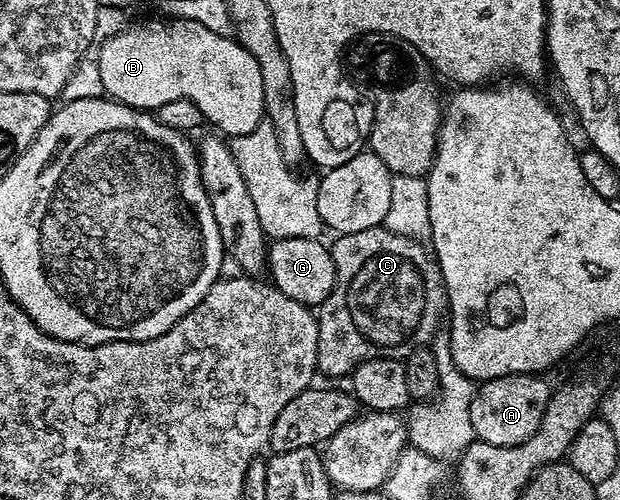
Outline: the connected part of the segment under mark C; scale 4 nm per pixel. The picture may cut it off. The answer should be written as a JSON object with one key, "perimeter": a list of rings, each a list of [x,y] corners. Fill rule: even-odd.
{"perimeter":[[[384,225],[366,228],[366,232],[350,232],[341,234],[335,239],[336,243],[331,243],[330,249],[332,259],[336,265],[336,275],[334,276],[334,288],[330,296],[318,308],[318,352],[316,353],[316,368],[322,375],[328,378],[340,378],[351,375],[356,366],[372,358],[409,358],[414,351],[427,347],[432,339],[436,337],[441,329],[440,317],[446,314],[446,295],[444,292],[444,277],[440,274],[440,265],[436,263],[435,257],[430,253],[429,247],[423,241],[406,236],[398,236],[390,232]]]}

